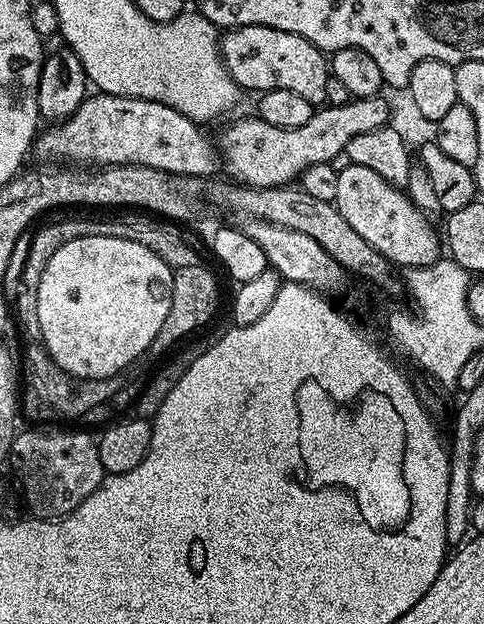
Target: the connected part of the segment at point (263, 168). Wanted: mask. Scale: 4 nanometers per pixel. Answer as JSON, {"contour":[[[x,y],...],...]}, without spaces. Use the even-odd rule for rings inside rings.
{"contour":[[[381,95],[358,97],[346,105],[326,104],[314,111],[303,127],[271,127],[271,123],[256,115],[245,117],[221,133],[219,157],[223,169],[231,173],[236,182],[254,189],[274,189],[296,182],[311,167],[336,162],[336,157],[344,154],[347,143],[351,143],[355,135],[386,128],[390,124],[389,105],[383,98]]]}

